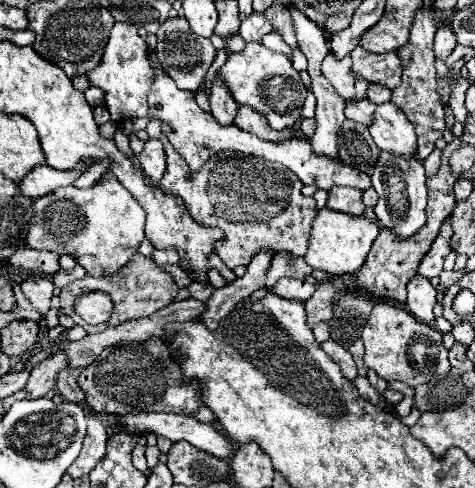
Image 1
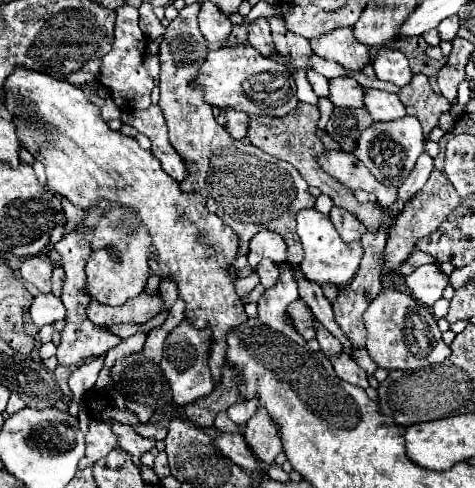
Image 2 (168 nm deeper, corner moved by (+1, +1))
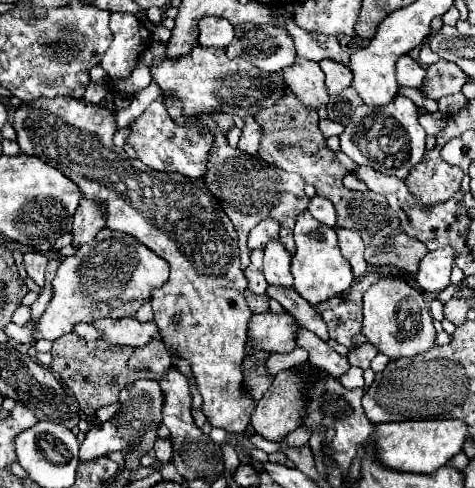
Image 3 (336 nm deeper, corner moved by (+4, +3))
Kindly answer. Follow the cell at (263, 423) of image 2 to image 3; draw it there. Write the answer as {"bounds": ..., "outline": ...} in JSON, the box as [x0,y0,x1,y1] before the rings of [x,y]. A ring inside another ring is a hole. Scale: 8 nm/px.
{"bounds":[250,371,306,443],"outline":[[[280,371],[278,375],[274,375],[272,385],[262,395],[262,399],[256,405],[256,411],[252,413],[252,419],[250,419],[252,429],[256,433],[260,433],[264,439],[276,441],[276,443],[282,441],[294,429],[298,429],[300,417],[302,417],[302,411],[304,411],[304,405],[306,405],[302,391],[304,391],[304,381],[298,375],[292,377],[290,371]]]}

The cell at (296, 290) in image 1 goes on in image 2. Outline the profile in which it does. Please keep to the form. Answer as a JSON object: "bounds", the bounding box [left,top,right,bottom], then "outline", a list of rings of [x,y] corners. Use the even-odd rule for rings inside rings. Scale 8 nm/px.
{"bounds":[257,259,279,289],"outline":[[[261,259],[259,265],[257,265],[257,275],[261,277],[261,285],[263,285],[265,289],[269,289],[269,287],[275,285],[275,281],[277,281],[277,277],[279,277],[279,269],[275,267],[273,261]]]}

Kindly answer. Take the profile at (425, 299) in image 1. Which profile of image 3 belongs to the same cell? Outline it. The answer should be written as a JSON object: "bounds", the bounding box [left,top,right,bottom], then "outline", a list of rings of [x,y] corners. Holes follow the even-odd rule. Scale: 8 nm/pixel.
{"bounds":[412,247,454,295],"outline":[[[450,247],[436,249],[420,261],[418,273],[412,279],[422,291],[438,295],[450,285],[452,265],[454,265],[454,249]]]}

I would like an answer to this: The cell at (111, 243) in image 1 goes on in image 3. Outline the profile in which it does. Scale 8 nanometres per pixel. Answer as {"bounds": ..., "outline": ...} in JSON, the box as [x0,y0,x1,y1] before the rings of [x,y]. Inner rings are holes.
{"bounds":[36,228,168,341],"outline":[[[104,228],[92,243],[80,247],[76,255],[62,261],[52,281],[54,297],[44,315],[36,321],[36,341],[54,341],[64,333],[70,333],[72,325],[78,321],[92,323],[102,317],[132,317],[146,301],[150,301],[150,291],[162,287],[166,281],[168,263],[164,259],[142,247],[133,237]]]}

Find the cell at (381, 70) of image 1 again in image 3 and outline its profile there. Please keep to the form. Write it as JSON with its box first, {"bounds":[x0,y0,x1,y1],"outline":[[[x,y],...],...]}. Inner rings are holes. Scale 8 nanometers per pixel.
{"bounds":[396,55,426,87],"outline":[[[402,55],[396,63],[396,81],[402,87],[420,87],[424,83],[426,69],[408,55]]]}

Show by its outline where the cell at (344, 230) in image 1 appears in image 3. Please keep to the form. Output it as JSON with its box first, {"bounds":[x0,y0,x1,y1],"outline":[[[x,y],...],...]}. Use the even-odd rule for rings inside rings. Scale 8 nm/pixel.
{"bounds":[292,211,354,305],"outline":[[[302,211],[296,219],[294,227],[296,255],[292,257],[292,275],[294,275],[294,291],[300,293],[308,303],[318,305],[334,295],[348,291],[354,283],[354,275],[350,263],[342,257],[336,241],[336,231],[328,225],[318,223],[310,211]]]}

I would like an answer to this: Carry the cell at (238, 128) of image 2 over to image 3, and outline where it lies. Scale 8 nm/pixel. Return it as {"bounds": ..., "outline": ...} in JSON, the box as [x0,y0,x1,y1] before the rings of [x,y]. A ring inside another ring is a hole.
{"bounds":[238,117,262,155],"outline":[[[244,117],[244,127],[242,127],[242,135],[240,135],[238,147],[252,155],[252,153],[258,151],[260,137],[262,137],[262,127],[254,121],[254,117]]]}

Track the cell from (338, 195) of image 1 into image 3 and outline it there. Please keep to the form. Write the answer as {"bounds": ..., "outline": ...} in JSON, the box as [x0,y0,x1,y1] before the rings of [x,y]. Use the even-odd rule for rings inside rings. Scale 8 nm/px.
{"bounds":[336,229,368,277],"outline":[[[336,229],[338,233],[338,247],[342,255],[350,261],[354,277],[362,277],[368,269],[368,263],[364,261],[364,243],[360,233],[354,233],[352,229]]]}

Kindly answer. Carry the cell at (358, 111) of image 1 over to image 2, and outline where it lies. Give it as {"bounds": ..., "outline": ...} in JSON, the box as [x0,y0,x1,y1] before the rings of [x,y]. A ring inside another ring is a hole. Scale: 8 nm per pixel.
{"bounds":[329,79,363,109],"outline":[[[329,79],[329,89],[331,89],[331,103],[337,107],[349,107],[357,109],[363,107],[363,87],[355,79]]]}

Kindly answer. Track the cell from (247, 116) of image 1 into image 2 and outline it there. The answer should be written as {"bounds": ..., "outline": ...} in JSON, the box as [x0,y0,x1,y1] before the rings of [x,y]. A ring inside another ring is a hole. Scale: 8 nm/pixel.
{"bounds":[249,103,395,231],"outline":[[[299,103],[293,111],[289,111],[289,115],[285,117],[273,117],[270,115],[256,116],[251,119],[251,127],[249,127],[249,141],[263,149],[265,153],[281,159],[281,161],[287,161],[291,165],[295,165],[295,169],[301,173],[301,177],[321,189],[321,193],[329,195],[333,199],[333,203],[349,213],[353,213],[357,219],[361,219],[361,223],[367,227],[367,231],[377,231],[381,229],[383,225],[389,229],[393,223],[395,223],[395,217],[385,209],[381,207],[379,203],[359,203],[355,197],[353,197],[353,191],[349,187],[345,187],[343,183],[339,183],[337,179],[333,179],[329,173],[325,173],[319,165],[319,157],[323,155],[323,143],[321,139],[317,137],[317,121],[319,121],[319,109],[313,107],[313,105],[307,105],[307,103]]]}

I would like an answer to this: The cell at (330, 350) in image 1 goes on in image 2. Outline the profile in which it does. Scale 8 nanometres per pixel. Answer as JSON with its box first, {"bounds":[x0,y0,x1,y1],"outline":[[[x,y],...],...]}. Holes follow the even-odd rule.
{"bounds":[315,321,341,355],"outline":[[[319,321],[315,323],[315,337],[317,337],[317,341],[319,341],[319,345],[321,345],[321,351],[323,351],[325,355],[341,353],[341,345],[337,345],[335,337],[333,337]]]}

